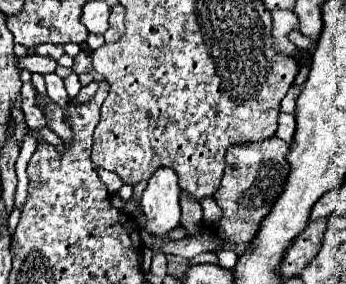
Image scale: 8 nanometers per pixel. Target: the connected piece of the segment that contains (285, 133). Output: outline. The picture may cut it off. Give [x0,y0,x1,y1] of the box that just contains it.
[277,113,295,143]

